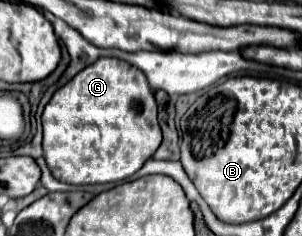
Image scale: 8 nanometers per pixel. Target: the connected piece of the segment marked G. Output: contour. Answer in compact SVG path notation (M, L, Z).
M102 57L60 87L44 107L44 159L58 181L72 185L128 179L162 141L156 113L146 75L122 59Z

